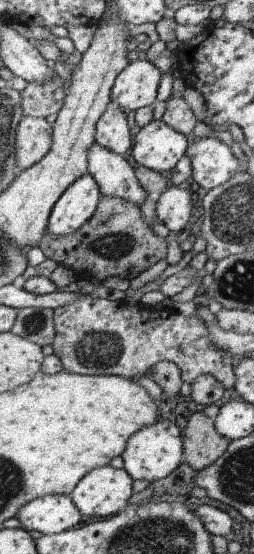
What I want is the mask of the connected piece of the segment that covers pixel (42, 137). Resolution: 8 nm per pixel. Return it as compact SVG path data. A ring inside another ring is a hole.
M23 116L17 127L16 157L20 171L28 169L51 148L53 127L46 118Z

